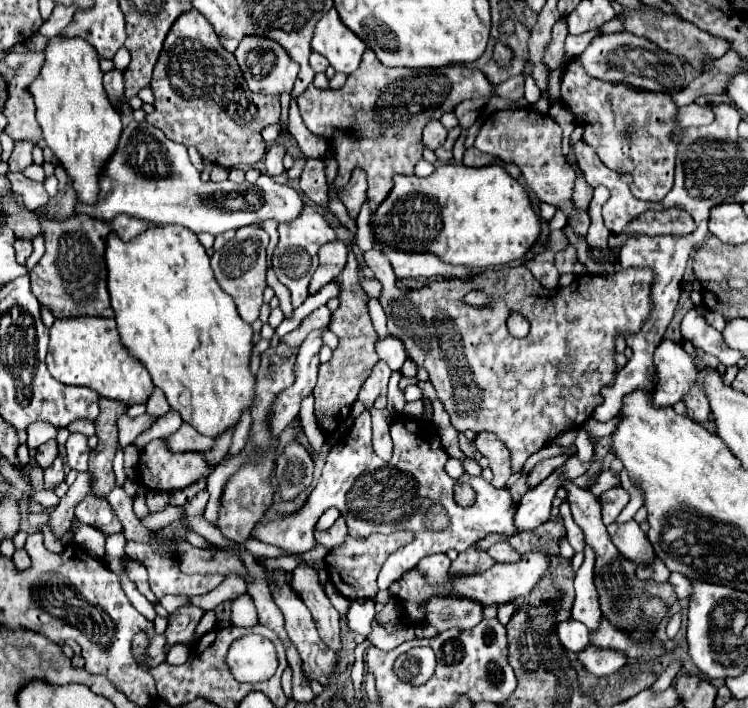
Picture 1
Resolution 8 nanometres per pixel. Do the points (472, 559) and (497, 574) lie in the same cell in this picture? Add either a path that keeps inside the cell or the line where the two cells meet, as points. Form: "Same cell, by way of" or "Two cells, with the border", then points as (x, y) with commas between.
Two cells, with the border (450, 577), (481, 574), (481, 572), (486, 572), (488, 569), (490, 569), (490, 567), (492, 567), (492, 565), (494, 565), (495, 562)

